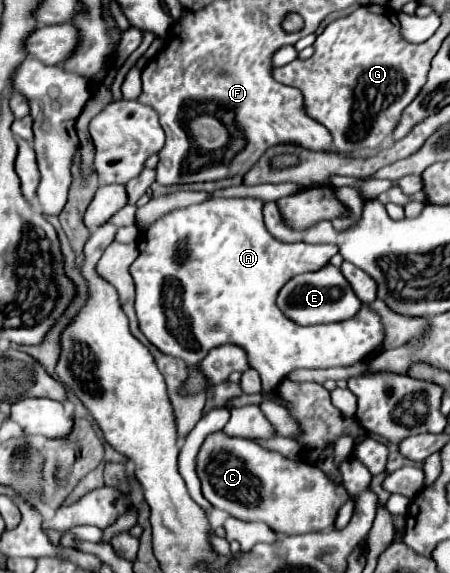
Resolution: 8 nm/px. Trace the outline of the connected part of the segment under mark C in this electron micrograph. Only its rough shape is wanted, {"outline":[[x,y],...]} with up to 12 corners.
{"outline":[[215,432],[203,496],[281,536],[331,530],[349,498],[321,468]]}

